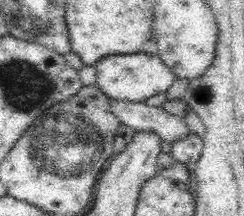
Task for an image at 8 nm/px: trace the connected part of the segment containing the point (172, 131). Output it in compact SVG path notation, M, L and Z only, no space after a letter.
M110 98L111 112L122 124L129 125L135 132L153 131L164 142L173 144L187 138L189 126L184 116L174 116L163 110L162 106L154 107L144 102L131 103Z

